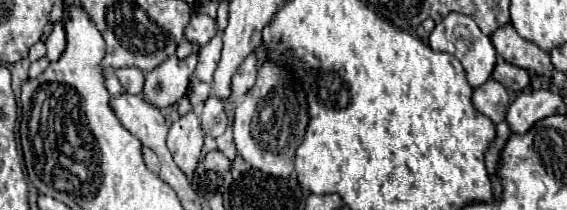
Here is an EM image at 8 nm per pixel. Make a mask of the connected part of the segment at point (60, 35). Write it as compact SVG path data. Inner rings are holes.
M60 21L60 23L54 25L52 33L50 33L48 39L46 39L46 49L48 49L46 57L48 57L50 61L56 61L56 59L62 55L64 47L66 47L66 35L64 35L64 27L62 27L62 21Z

